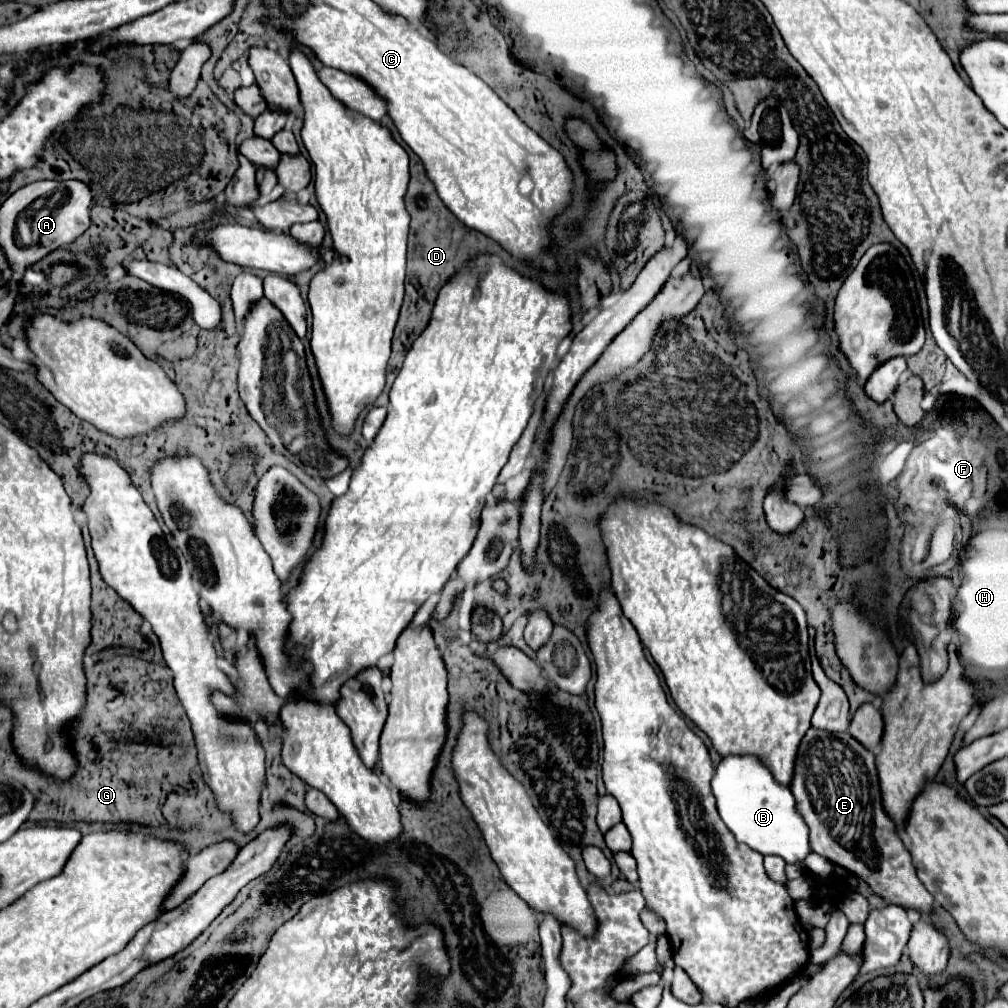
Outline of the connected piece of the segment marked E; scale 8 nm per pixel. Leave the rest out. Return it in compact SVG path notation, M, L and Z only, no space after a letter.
M811 726L799 742L791 792L809 826L813 852L853 872L857 878L865 880L875 894L891 904L921 914L931 912L933 896L917 878L911 854L903 846L895 822L883 808L873 752L863 748L849 734L831 734Z

